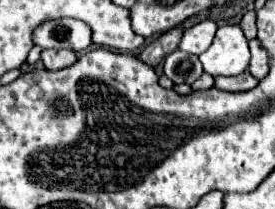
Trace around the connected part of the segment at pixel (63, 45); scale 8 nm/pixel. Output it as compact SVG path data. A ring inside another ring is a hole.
M51 19L33 29L33 43L41 49L87 49L91 39L91 27L75 19Z

